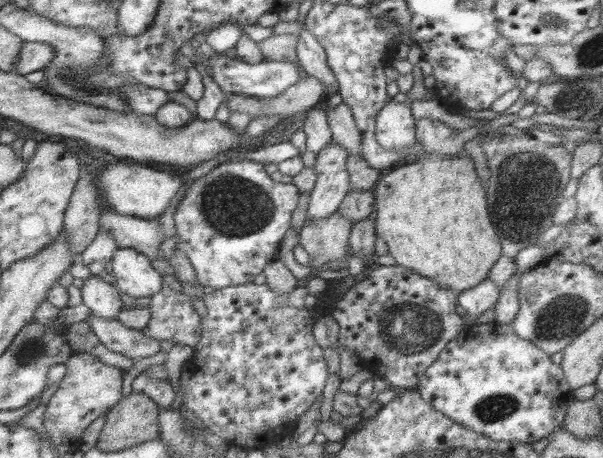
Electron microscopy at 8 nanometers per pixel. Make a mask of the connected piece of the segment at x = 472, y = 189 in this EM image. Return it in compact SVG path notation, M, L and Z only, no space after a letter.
M466 151L458 157L440 157L430 155L428 153L420 154L411 160L410 164L400 167L391 168L384 171L381 179L376 183L373 192L376 196L375 200L375 222L376 234L378 238L382 238L388 245L390 255L395 259L398 265L404 266L417 272L422 276L428 276L436 281L442 288L450 288L456 293L460 293L468 288L474 288L476 284L480 284L489 276L490 269L496 260L503 254L503 248L500 242L499 234L494 230L492 222L490 222L490 214L488 214L488 204L486 204L486 190L482 188L480 180L478 180L476 168L474 168L474 161L468 156Z

